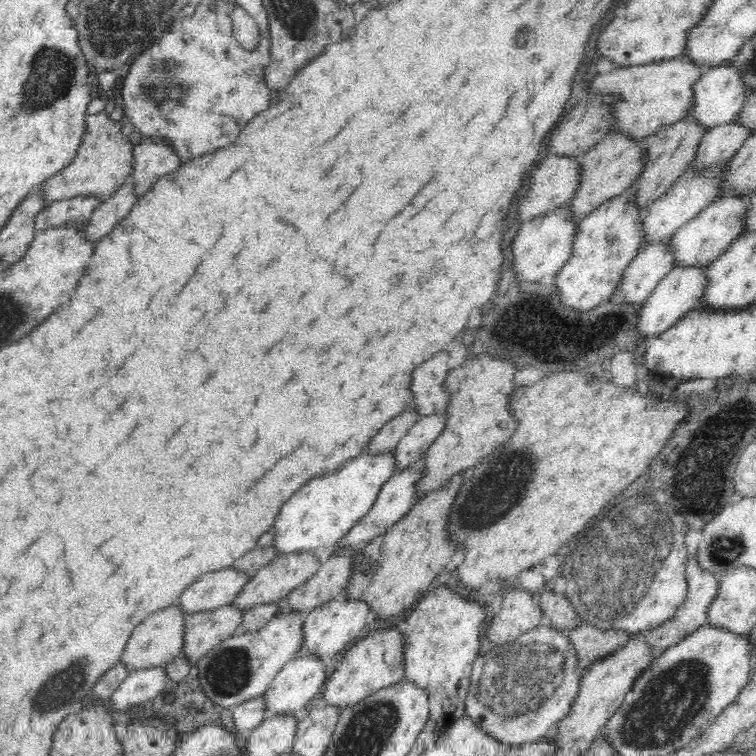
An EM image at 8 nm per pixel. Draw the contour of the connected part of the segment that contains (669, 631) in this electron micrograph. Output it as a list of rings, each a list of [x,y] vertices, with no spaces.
[[[689,556],[685,566],[685,579],[687,584],[687,593],[684,602],[677,608],[676,614],[666,622],[659,624],[657,627],[643,632],[643,640],[656,653],[665,651],[670,646],[678,644],[689,634],[696,632],[700,627],[706,625],[706,613],[708,606],[715,598],[717,593],[717,579],[714,574],[705,573],[698,565],[694,556]]]

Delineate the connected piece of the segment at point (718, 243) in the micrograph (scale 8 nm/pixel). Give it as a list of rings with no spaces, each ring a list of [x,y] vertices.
[[[720,197],[674,233],[668,241],[674,259],[673,268],[705,268],[717,260],[728,245],[742,235],[742,218],[746,202],[747,198]]]

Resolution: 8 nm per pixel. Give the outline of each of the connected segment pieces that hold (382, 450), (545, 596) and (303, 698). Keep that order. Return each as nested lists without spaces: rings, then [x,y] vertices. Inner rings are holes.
[[[408,409],[392,417],[372,438],[367,442],[364,453],[388,454],[406,434],[406,431],[417,421],[419,415],[415,410]]]
[[[547,587],[541,590],[541,595],[536,597],[536,601],[543,623],[550,625],[554,630],[566,634],[581,625],[579,614],[576,614],[564,594],[557,595]]]
[[[298,655],[288,661],[272,679],[268,690],[264,692],[264,711],[268,716],[292,715],[301,717],[314,695],[322,688],[326,680],[325,662],[310,655]]]

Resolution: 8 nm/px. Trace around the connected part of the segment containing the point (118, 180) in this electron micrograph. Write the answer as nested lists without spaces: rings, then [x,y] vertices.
[[[105,111],[87,115],[79,145],[74,158],[68,166],[47,178],[37,188],[41,195],[42,210],[46,210],[52,202],[68,200],[70,198],[98,198],[103,200],[116,192],[131,173],[131,146],[135,138],[122,133],[121,122],[112,120]]]

